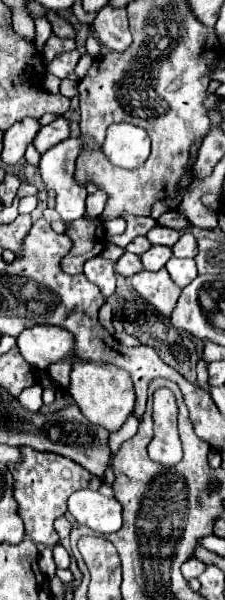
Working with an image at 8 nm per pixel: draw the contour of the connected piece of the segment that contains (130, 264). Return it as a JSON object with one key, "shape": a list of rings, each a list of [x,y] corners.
{"shape":[[[125,252],[125,254],[117,260],[115,268],[117,268],[117,272],[119,272],[121,276],[125,276],[125,278],[129,278],[129,276],[137,274],[139,270],[143,270],[143,266],[141,266],[141,258],[135,256],[135,254],[129,254],[129,252]]]}

